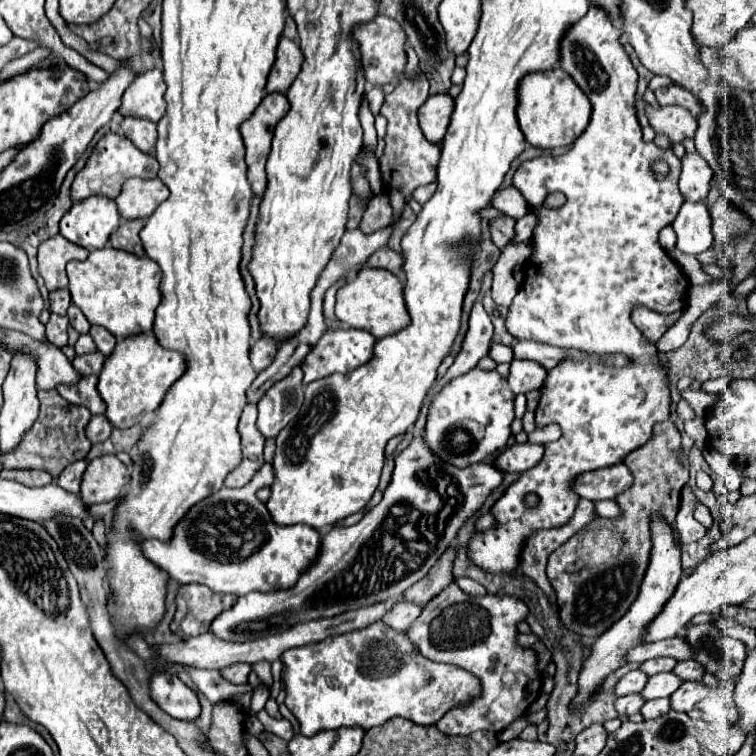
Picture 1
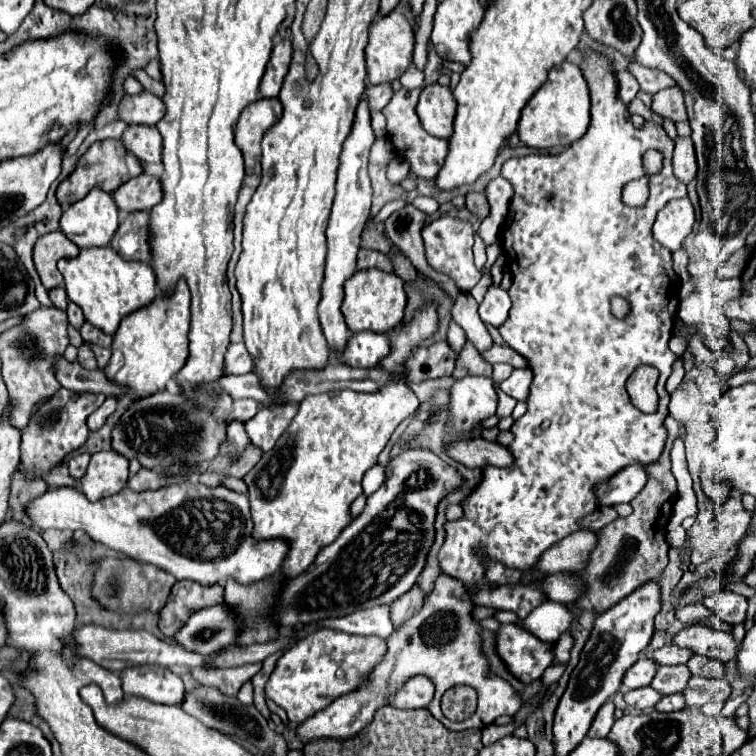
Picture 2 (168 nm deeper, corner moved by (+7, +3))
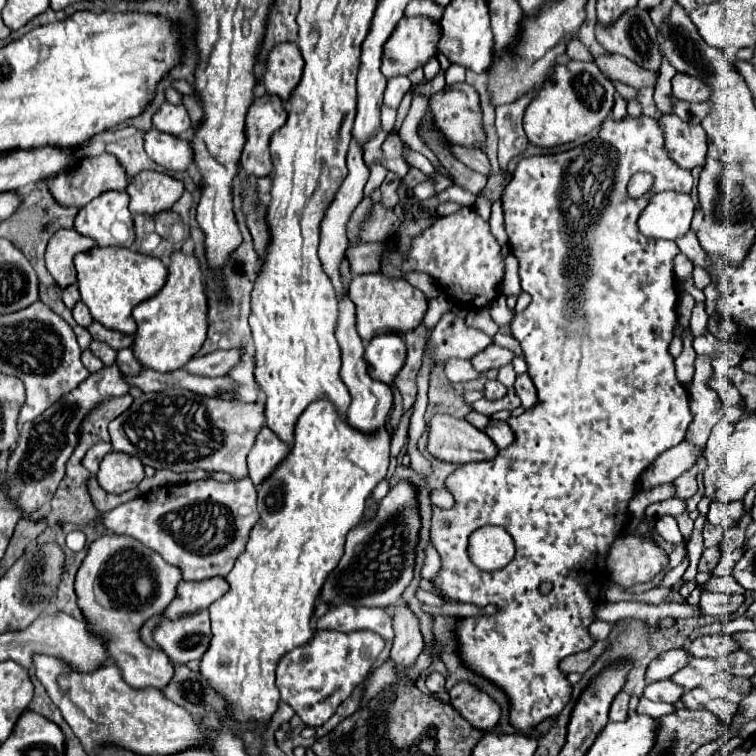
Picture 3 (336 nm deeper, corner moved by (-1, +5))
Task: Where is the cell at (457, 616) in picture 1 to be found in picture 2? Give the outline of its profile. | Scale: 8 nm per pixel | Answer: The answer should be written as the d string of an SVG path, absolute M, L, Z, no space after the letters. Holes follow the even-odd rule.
M439 574L435 580L435 586L431 594L425 600L425 606L415 614L411 620L407 620L399 630L395 630L389 640L387 640L387 654L385 660L375 664L375 668L369 672L369 680L345 694L339 696L339 700L333 700L333 704L317 716L309 718L299 726L299 736L303 742L309 742L311 738L349 738L361 732L373 718L375 710L387 704L389 696L393 696L397 690L405 686L405 682L413 676L427 676L433 686L435 693L433 700L428 705L428 710L437 720L445 724L449 730L467 730L467 728L485 728L493 724L499 716L515 716L515 712L521 708L521 700L517 692L501 680L495 674L489 674L487 660L479 652L479 624L471 616L473 602L467 596L469 592L461 582L455 582L451 576ZM457 684L467 684L477 690L479 704L473 716L469 716L463 722L451 722L442 714L441 696L445 690L457 686Z

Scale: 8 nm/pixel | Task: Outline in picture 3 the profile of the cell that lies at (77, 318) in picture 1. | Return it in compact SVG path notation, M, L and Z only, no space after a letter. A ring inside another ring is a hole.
M79 300L77 304L75 304L75 308L73 308L73 318L75 318L75 322L79 324L79 326L83 326L83 328L87 328L91 322L93 322L93 318L91 318L91 314L89 314L89 308Z

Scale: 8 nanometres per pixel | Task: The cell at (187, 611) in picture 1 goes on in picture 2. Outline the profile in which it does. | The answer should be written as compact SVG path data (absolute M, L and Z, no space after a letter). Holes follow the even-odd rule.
M181 580L175 582L171 588L167 604L159 612L159 630L171 638L185 620L207 606L215 606L223 602L223 586L213 584L213 586L201 586L193 580Z

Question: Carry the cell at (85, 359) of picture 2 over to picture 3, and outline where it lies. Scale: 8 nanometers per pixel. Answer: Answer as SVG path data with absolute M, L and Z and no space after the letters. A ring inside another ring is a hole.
M93 340L91 346L89 346L89 350L91 350L91 352L93 352L105 366L111 366L111 364L115 362L117 352L115 352L111 346L107 346L105 342L97 342L97 340Z

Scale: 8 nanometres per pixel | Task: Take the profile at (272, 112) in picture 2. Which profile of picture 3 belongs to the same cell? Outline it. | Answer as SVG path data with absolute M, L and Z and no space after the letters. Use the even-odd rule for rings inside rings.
M261 96L257 98L249 112L245 122L245 134L247 142L241 154L241 168L251 176L271 176L273 164L269 156L269 140L275 130L283 126L287 120L287 112L283 108L281 98L277 96Z

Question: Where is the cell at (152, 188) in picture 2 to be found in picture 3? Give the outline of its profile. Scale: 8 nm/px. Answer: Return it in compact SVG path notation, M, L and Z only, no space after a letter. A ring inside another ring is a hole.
M141 172L127 186L131 198L129 210L133 214L157 214L169 210L183 194L183 182L165 172Z

